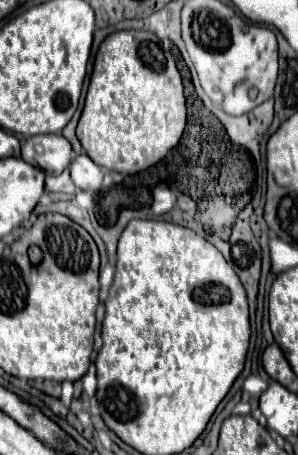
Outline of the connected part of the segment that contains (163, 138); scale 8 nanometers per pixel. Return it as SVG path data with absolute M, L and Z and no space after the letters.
M116 31L110 33L98 47L90 87L86 93L84 109L76 127L76 137L88 157L110 171L134 175L156 165L166 153L178 145L186 127L186 105L182 79L176 69L172 53L164 51L158 37L150 31Z

